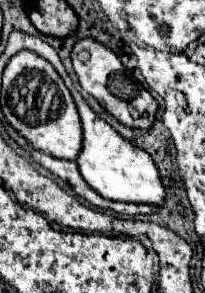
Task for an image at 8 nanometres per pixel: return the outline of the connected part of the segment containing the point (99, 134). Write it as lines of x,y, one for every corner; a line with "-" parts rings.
74,84
68,86
84,130
82,149
76,160
82,178
86,184
96,190
106,200
118,200
118,202
138,202
138,204
156,204
160,206
164,202
164,186
160,182
158,170
154,160
148,152
140,150
126,138
122,138
108,122
104,122
100,116
94,114
94,110
86,104
86,100
78,94

